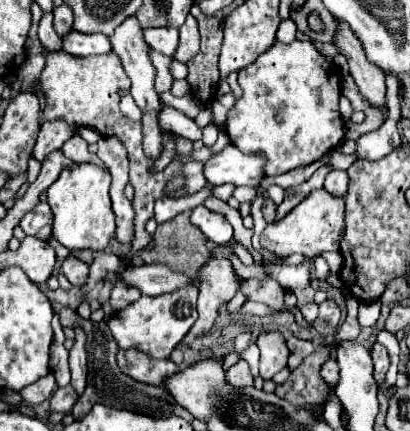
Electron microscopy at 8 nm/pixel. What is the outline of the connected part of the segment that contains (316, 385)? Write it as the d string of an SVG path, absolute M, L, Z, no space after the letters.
M313 352L307 356L287 378L285 384L277 386L275 394L289 400L295 406L303 404L325 404L327 382L321 378L319 368L329 358L327 352Z

